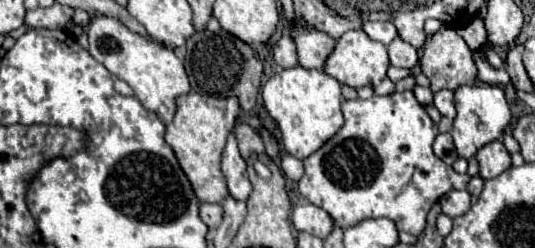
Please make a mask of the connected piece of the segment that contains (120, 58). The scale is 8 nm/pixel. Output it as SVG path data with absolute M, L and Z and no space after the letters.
M96 17L94 21L90 21L88 43L90 43L88 47L90 55L96 61L100 61L114 77L126 81L146 109L154 111L162 119L162 123L172 121L176 113L176 97L190 91L184 65L174 55L172 47L154 39L146 39L144 35L132 33L118 19L110 17Z

